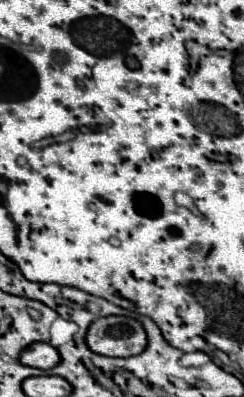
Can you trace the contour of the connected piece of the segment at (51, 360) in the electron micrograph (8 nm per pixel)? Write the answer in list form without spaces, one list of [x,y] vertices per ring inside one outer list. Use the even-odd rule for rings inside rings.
[[[34,342],[32,346],[28,346],[22,354],[20,354],[20,362],[32,368],[40,368],[40,370],[50,370],[58,364],[60,360],[60,352],[46,344],[46,342]]]

